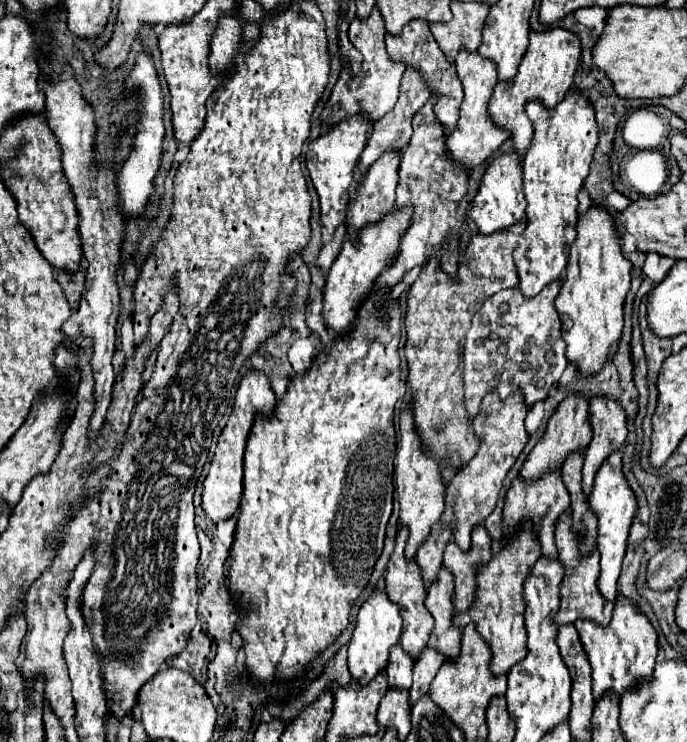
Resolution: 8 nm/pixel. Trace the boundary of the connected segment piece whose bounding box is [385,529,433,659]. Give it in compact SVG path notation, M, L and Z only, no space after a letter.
M399 529L397 531L397 539L395 539L395 551L387 563L387 573L385 573L385 589L391 601L395 601L401 609L401 617L403 617L403 635L401 635L401 645L403 649L415 659L421 649L427 645L431 629L433 629L433 617L425 607L425 581L421 577L421 569L417 565L415 559L405 559L405 543L407 543L407 529Z

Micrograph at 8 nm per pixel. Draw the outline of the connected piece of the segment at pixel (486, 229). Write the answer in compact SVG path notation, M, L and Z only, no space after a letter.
M503 153L499 157L495 157L491 161L491 165L485 171L485 177L479 185L479 193L473 199L473 207L471 207L471 217L479 227L479 233L493 233L505 227L511 227L513 223L521 221L525 217L525 193L523 193L523 181L521 181L523 169L521 169L521 161L517 161L517 157L513 157L511 153Z

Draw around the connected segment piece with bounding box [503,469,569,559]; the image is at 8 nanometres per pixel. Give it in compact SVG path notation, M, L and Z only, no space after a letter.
M555 469L553 473L545 473L545 477L539 477L537 481L525 481L521 475L517 475L505 495L505 507L503 507L503 531L505 535L513 533L521 521L531 519L533 521L533 531L537 529L539 543L543 549L543 555L547 557L557 557L557 547L555 547L555 523L559 515L569 509L569 491L565 489L565 483L561 481L561 469Z

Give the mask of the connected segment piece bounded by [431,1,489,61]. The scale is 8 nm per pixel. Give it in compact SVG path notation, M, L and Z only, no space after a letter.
M451 1L451 11L453 19L449 23L433 23L431 33L447 59L455 61L455 55L461 47L465 47L467 51L475 51L481 45L481 31L489 15L489 7Z

